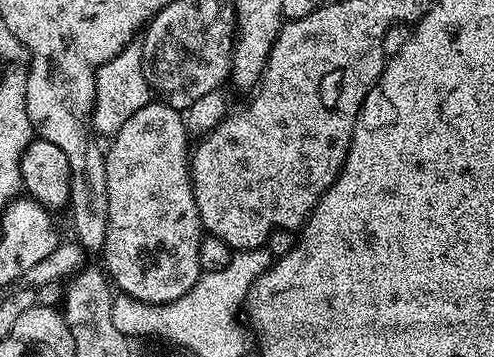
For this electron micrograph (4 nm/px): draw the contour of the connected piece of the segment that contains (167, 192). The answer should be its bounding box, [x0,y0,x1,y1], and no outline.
[100,101,204,303]

